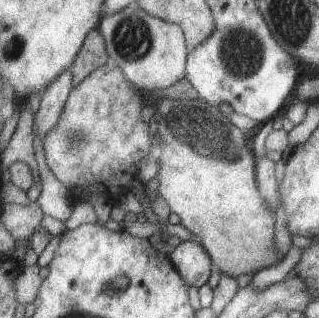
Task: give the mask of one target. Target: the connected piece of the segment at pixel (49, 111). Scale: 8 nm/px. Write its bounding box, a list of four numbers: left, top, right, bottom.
[33,67,73,140]

